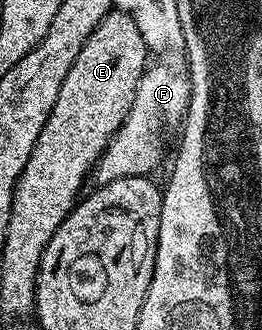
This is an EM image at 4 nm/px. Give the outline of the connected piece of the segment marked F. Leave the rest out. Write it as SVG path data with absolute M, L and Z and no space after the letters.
M161 59L158 65L150 64L145 74L139 79L139 87L135 91L135 103L131 103L131 111L119 127L119 131L105 148L101 158L93 167L92 180L98 186L111 183L120 177L144 177L152 174L152 169L161 161L165 149L161 146L165 129L172 125L180 126L189 109L189 71L184 64L173 59Z

